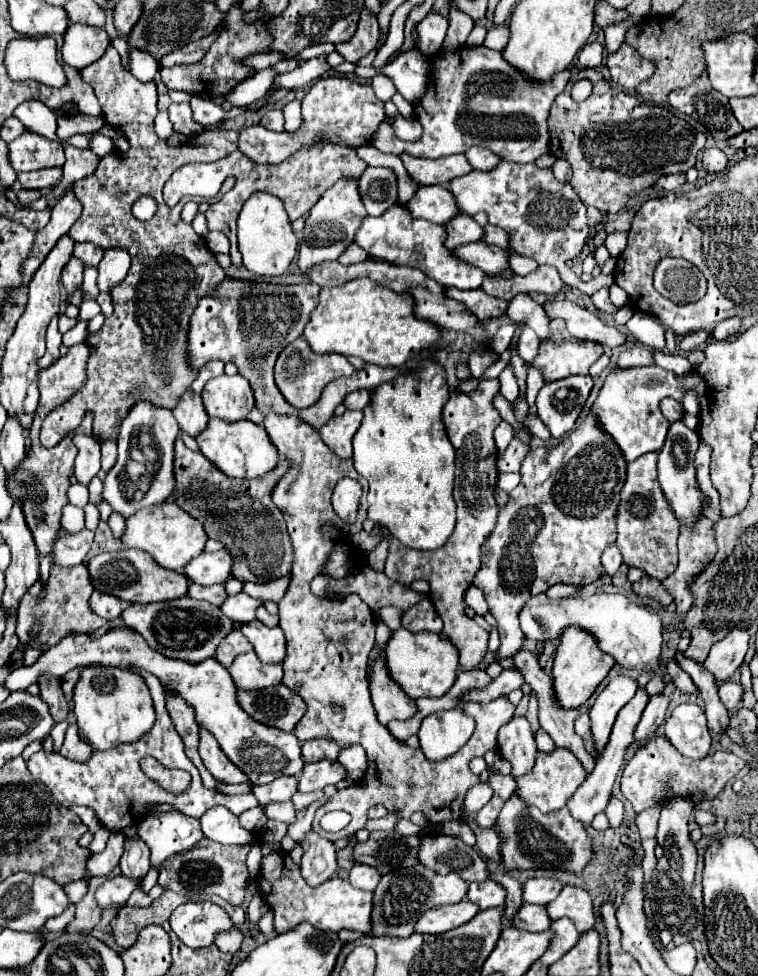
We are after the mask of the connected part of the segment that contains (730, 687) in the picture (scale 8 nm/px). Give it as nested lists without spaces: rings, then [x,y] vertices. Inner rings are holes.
[[[726,680],[726,682],[720,684],[718,694],[720,694],[720,700],[724,702],[724,706],[726,706],[728,710],[732,710],[732,708],[736,708],[736,704],[742,700],[742,686],[740,686],[738,682]]]

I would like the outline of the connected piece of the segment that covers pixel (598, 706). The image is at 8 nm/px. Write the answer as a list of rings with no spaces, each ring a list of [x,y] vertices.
[[[616,676],[610,680],[610,684],[600,692],[594,706],[590,708],[590,732],[594,742],[594,758],[598,758],[604,752],[604,746],[608,744],[616,714],[620,708],[634,696],[638,684],[634,678],[628,676]]]

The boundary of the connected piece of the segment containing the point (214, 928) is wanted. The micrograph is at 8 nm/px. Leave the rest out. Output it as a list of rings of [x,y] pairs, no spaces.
[[[188,902],[178,906],[170,916],[174,934],[192,948],[214,944],[220,932],[234,928],[228,914],[212,902]]]

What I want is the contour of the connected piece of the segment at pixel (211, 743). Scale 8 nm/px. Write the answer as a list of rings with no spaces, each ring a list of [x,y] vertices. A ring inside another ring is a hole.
[[[200,728],[200,758],[204,762],[204,766],[210,770],[210,774],[226,784],[242,784],[248,782],[246,774],[242,774],[242,770],[238,770],[238,766],[234,766],[234,762],[230,762],[226,758],[226,754],[222,754],[222,748],[218,748],[216,738],[206,732],[204,728]]]

